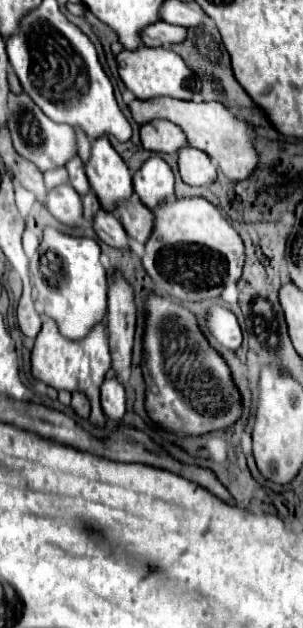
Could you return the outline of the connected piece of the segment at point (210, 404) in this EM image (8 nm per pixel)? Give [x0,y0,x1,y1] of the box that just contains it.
[143,296,241,434]

